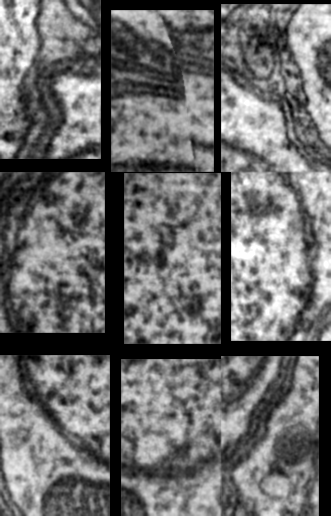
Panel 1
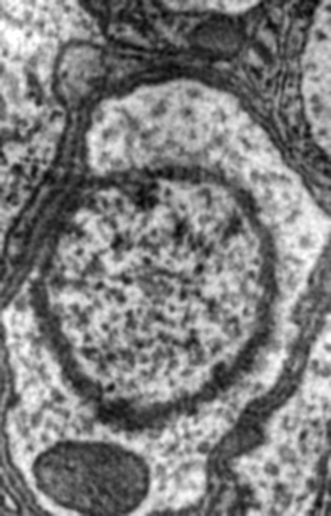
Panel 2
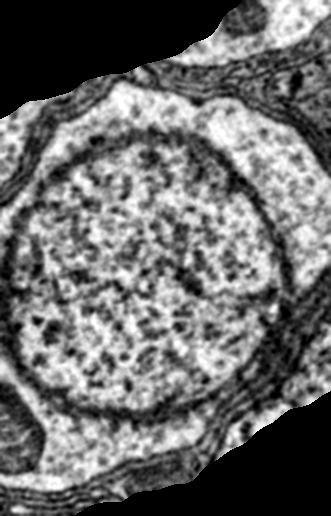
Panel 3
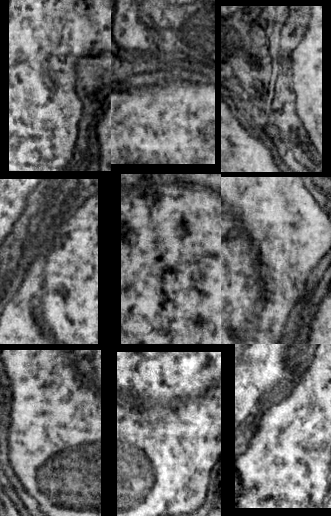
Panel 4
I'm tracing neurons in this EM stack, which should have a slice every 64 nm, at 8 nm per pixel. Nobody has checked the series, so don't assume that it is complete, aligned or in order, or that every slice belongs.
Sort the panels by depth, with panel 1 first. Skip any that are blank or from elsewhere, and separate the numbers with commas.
1, 3, 2, 4

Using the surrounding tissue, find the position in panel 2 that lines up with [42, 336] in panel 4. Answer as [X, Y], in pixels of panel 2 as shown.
[53, 324]

